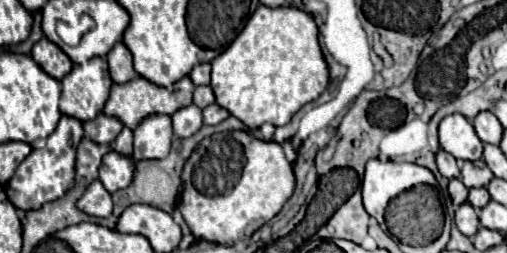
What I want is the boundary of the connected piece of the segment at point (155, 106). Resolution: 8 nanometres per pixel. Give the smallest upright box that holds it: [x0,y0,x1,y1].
[104,77,192,127]

